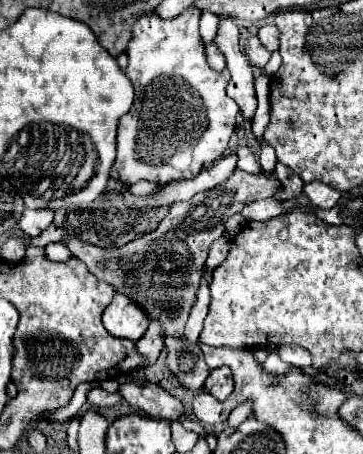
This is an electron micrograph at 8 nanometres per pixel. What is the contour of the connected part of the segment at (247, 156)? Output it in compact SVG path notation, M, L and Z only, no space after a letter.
M240 146L236 150L236 154L238 154L238 168L240 170L250 172L250 174L266 174L266 170L262 170L262 166L258 164L258 160L256 160L256 156L254 156L254 152L250 148Z

